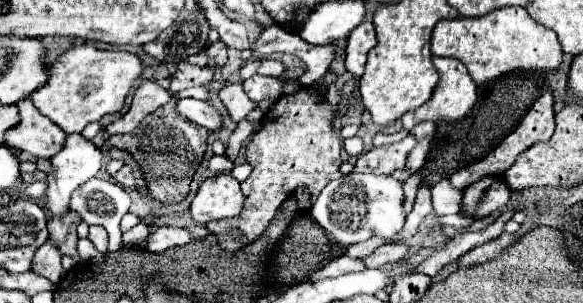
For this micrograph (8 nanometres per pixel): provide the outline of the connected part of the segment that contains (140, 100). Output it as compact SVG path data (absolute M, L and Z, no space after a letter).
M143 80L141 82L141 92L135 92L129 112L125 116L121 116L119 120L115 120L113 124L109 124L105 128L105 132L109 136L113 136L113 134L127 134L129 130L135 130L147 114L155 112L157 108L161 108L169 100L171 100L171 96L169 96L169 92L161 84L151 82L151 80Z

